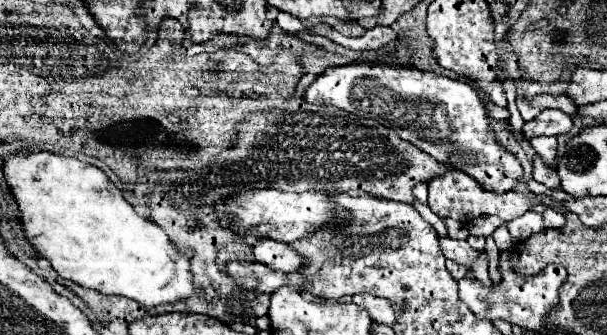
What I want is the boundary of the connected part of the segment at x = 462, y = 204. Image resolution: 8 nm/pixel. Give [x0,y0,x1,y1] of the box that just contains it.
[429,170,531,224]

